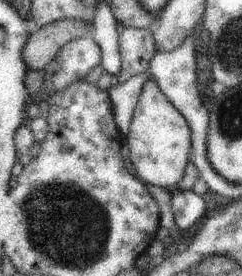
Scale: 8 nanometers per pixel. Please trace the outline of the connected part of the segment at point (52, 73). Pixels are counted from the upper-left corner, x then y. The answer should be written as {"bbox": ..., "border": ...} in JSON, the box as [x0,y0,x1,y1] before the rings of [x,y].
{"bbox":[44,37,101,91],"border":[[[92,37],[75,39],[63,45],[56,54],[55,60],[44,67],[45,81],[51,90],[62,91],[74,82],[85,80],[86,76],[99,65],[101,65],[101,49]]]}

